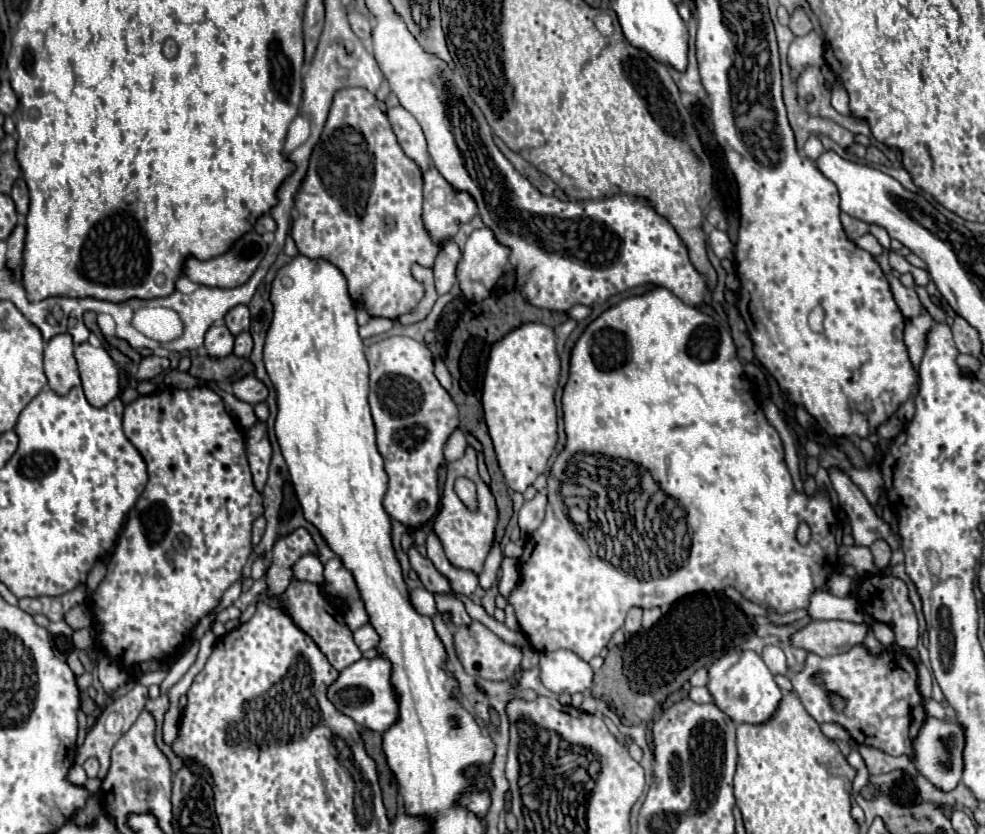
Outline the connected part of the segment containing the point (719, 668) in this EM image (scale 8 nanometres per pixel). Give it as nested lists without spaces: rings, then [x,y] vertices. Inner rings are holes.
[[[732,651],[722,655],[716,663],[708,667],[708,691],[720,711],[724,711],[736,725],[740,723],[764,723],[768,721],[780,699],[782,691],[774,681],[774,675],[764,665],[762,657],[754,651]]]

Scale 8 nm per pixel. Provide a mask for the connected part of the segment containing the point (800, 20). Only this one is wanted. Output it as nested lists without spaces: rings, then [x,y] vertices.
[[[796,7],[796,13],[790,17],[790,29],[794,35],[806,35],[812,29],[812,23],[808,19],[808,15],[804,11],[798,11],[800,7]]]

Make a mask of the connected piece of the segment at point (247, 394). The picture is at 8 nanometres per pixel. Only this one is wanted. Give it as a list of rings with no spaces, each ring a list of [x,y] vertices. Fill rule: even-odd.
[[[248,375],[248,377],[242,377],[240,381],[234,383],[234,395],[240,401],[256,405],[256,403],[260,403],[260,401],[264,401],[268,397],[268,389],[254,375]]]

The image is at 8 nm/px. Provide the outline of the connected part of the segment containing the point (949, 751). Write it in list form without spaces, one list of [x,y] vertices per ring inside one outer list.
[[[948,713],[944,719],[936,719],[936,717],[926,719],[912,747],[914,747],[914,767],[924,779],[928,779],[936,789],[944,793],[956,789],[964,771],[964,759],[962,759],[964,727],[960,727],[960,723],[954,721],[952,713]]]

